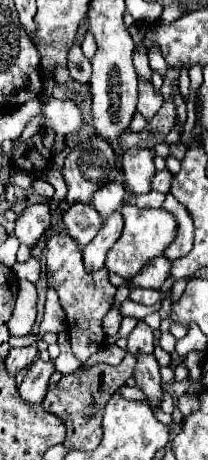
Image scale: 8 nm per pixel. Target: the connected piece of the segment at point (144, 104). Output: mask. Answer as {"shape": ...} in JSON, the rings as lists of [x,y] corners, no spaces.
{"shape":[[[139,80],[139,102],[137,102],[137,112],[141,112],[145,120],[151,120],[151,118],[157,114],[157,110],[161,108],[161,104],[163,104],[163,98],[161,98],[159,92],[153,90],[153,84]]]}

